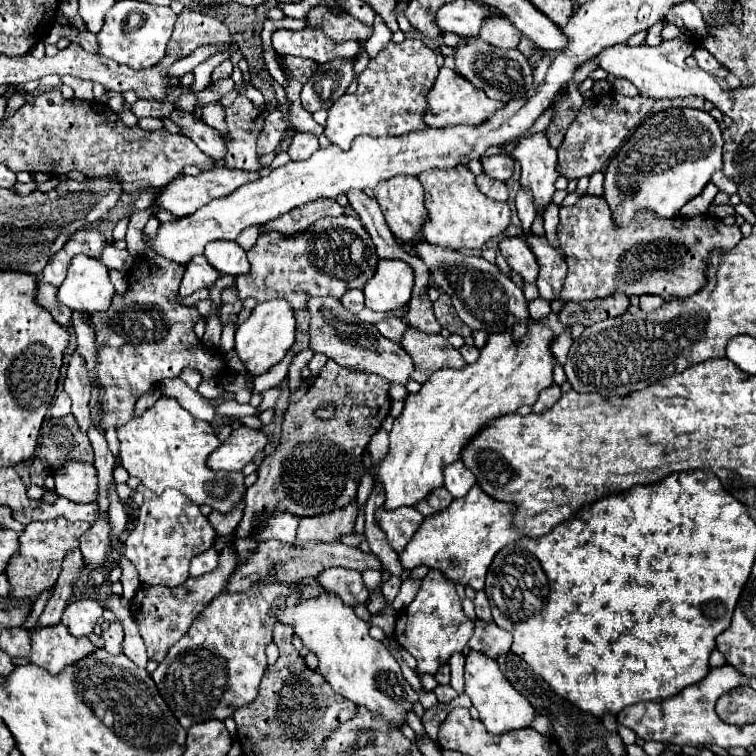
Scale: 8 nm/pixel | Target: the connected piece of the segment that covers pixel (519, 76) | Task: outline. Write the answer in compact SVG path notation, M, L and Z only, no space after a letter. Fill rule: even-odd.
M469 36L465 42L459 42L455 48L455 68L457 72L469 80L475 88L481 88L489 98L509 102L517 96L525 96L525 90L529 90L529 84L533 82L531 66L527 58L519 50L501 50L479 36Z

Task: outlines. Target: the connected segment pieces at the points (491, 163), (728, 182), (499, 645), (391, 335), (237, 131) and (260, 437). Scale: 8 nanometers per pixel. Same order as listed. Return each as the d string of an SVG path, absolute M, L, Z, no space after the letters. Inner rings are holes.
M487 156L481 160L481 166L483 166L483 174L493 178L493 180L499 180L499 182L507 182L509 176L513 174L513 158L511 156Z
M721 170L713 174L711 182L715 182L715 184L719 186L719 190L723 190L723 192L727 192L727 194L735 194L735 192L737 192L737 186L735 186L735 182L733 182L729 176L725 176Z
M477 620L475 624L475 632L469 640L469 646L489 658L499 658L501 654L509 654L511 652L511 636L509 632L497 628L497 624L485 624L483 620Z
M397 316L395 318L385 318L385 320L377 322L375 326L381 332L381 336L385 336L389 340L395 340L395 342L401 340L401 334L405 334L405 328L407 328L407 324Z
M239 94L237 100L229 108L225 108L225 112L231 130L231 140L225 140L227 144L225 166L257 172L261 166L259 156L255 152L255 140L263 128L267 110L255 108L247 96Z
M241 426L233 430L231 436L207 458L207 464L215 472L241 472L245 464L249 464L255 454L265 448L267 440L267 434L263 434L261 430Z

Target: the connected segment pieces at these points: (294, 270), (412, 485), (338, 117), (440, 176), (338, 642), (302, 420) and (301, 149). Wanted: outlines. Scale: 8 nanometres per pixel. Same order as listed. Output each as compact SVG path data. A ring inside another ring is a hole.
M345 214L339 218L321 218L321 222L313 224L309 232L301 236L285 238L281 234L263 234L259 236L257 244L247 252L251 270L247 274L237 276L235 290L239 292L241 300L255 298L257 302L267 302L273 298L285 298L295 312L297 320L297 334L295 344L285 354L281 364L275 364L269 372L251 378L253 392L263 394L265 390L277 386L289 370L291 358L309 346L309 316L307 316L307 296L335 296L341 298L349 288L363 288L367 280L377 270L377 252L369 232L361 226L359 218Z
M531 320L529 322L529 332L525 338L515 340L511 332L501 332L501 334L491 334L481 348L481 354L477 362L467 364L463 370L453 370L453 368L443 368L435 372L417 394L409 394L405 400L405 408L399 418L395 418L393 430L389 432L391 446L387 458L375 468L377 480L385 488L385 508L393 510L403 504L417 504L417 500L423 500L433 488L443 486L443 468L445 464L451 464L459 460L463 446L467 444L469 436L477 434L479 428L493 418L501 414L511 414L517 412L519 406L529 404L533 406L537 402L537 396L541 390L549 388L553 384L553 368L557 364L553 352L551 352L551 342L555 340L553 330L547 330L545 324Z
M403 40L401 44L389 42L385 50L379 52L377 58L373 58L367 66L367 70L359 76L359 88L354 94L345 94L341 100L337 100L329 110L327 110L327 124L325 124L325 136L337 144L339 148L347 150L353 138L361 134L369 136L401 136L413 130L427 128L425 122L421 120L421 112L425 110L425 100L427 92L433 88L435 78L439 74L439 68L435 64L435 52L423 42L423 40Z
M467 166L449 168L449 170L433 170L417 176L425 188L425 208L427 220L421 226L421 234L425 242L445 248L483 248L491 238L497 238L505 232L511 220L509 206L505 202L489 200L479 192L475 184L475 176Z
M291 584L289 594L279 596L271 604L271 612L281 624L289 624L295 628L295 636L301 638L303 646L307 646L309 652L313 652L319 658L317 670L321 672L321 676L341 696L345 696L347 700L351 700L357 706L367 706L371 712L381 712L381 716L385 716L385 720L393 720L393 724L397 724L397 728L403 726L405 714L413 708L413 702L419 700L417 692L413 692L409 682L403 678L401 668L399 668L397 660L389 654L389 650L381 642L377 642L369 636L369 624L363 622L361 618L357 618L355 610L351 606L347 606L335 592L329 592L321 586L319 596L309 598L309 604L301 604L301 584Z
M327 360L309 392L301 400L289 404L283 416L281 444L273 454L267 454L259 468L257 482L245 494L245 516L237 526L235 536L255 538L257 514L289 512L295 516L317 516L321 512L345 508L353 502L359 480L365 474L363 454L389 410L391 400L385 378L357 372ZM321 402L337 404L337 416L333 420L317 420L313 416ZM319 446L325 446L325 452L319 452ZM317 454L323 454L323 468L319 468L321 456L317 460ZM307 462L309 468L305 470Z
M299 132L299 134L293 136L293 142L291 142L287 154L289 154L289 158L291 158L293 162L297 162L297 160L309 158L315 150L319 150L317 138L315 138L315 136L305 136L305 134Z

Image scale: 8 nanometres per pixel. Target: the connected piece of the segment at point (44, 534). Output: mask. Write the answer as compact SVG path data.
M49 520L49 522L33 522L25 526L25 532L19 536L19 550L7 564L5 574L9 576L9 598L37 598L37 594L45 588L51 588L57 582L61 572L63 558L69 550L77 546L79 536L87 530L89 524L69 524L67 520Z

